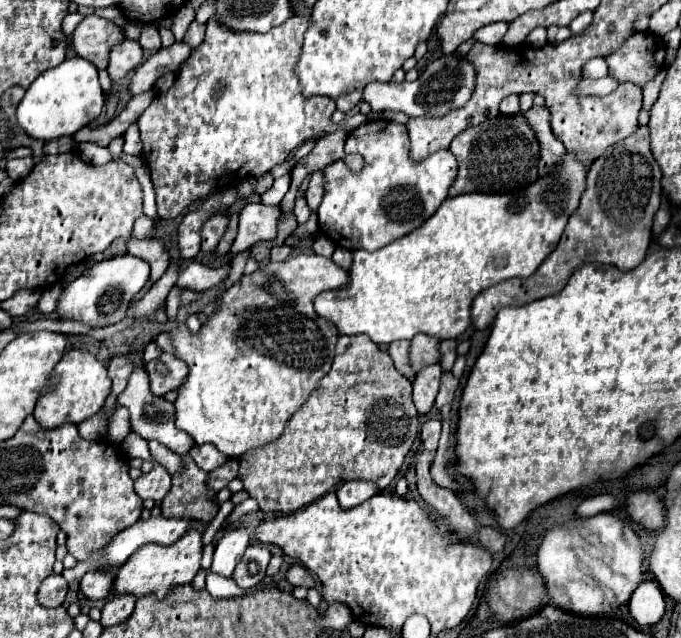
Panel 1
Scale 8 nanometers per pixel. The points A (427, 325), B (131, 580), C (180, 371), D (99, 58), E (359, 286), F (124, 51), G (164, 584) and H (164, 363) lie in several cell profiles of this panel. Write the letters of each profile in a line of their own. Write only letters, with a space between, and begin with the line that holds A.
A E
B G
C H
D
F

